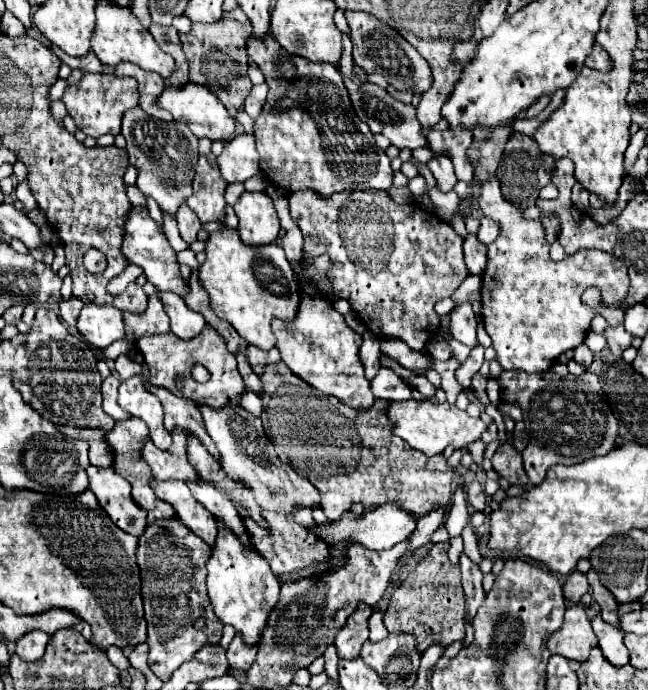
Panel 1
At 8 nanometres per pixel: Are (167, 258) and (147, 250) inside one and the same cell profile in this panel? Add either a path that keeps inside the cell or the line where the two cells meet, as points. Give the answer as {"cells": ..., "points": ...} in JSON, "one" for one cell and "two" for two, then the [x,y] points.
{"cells":"one","points":[[156,248]]}

